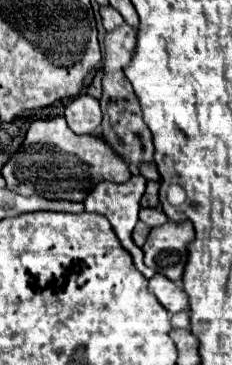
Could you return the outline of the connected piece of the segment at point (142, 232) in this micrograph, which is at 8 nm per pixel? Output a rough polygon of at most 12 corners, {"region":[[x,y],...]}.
{"region":[[142,221],[136,223],[132,237],[138,247],[148,237],[148,227]]}

